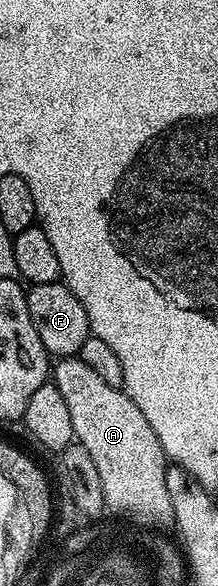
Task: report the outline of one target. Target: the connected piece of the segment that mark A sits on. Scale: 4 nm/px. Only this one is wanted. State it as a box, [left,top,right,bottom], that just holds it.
[53,355,175,527]

